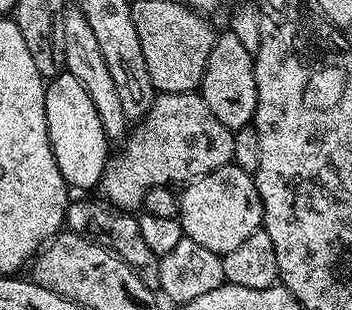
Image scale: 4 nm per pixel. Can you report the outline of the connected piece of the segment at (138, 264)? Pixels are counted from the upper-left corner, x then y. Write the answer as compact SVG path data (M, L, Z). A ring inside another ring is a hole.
M91 197L79 198L83 199L67 204L66 230L73 235L82 235L84 239L101 245L106 251L113 252L118 259L125 261L134 269L137 277L145 281L150 291L158 292L161 281L160 256L155 255L153 249L149 249L149 245L145 245L145 240L141 238L141 225L138 218L132 212L118 210L98 198L97 200L87 199Z

